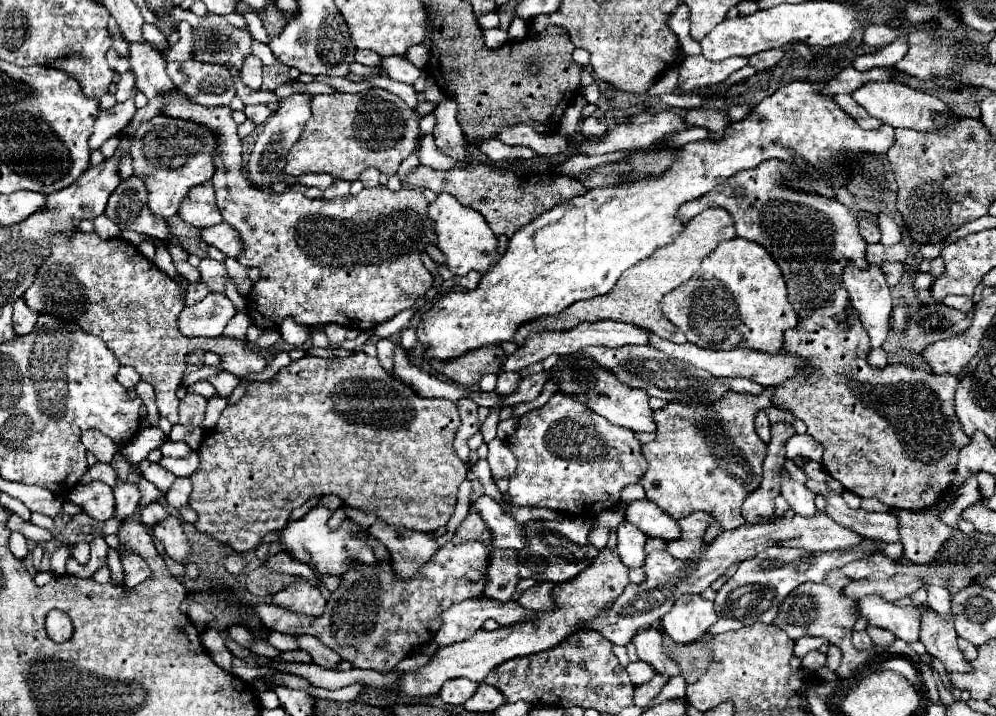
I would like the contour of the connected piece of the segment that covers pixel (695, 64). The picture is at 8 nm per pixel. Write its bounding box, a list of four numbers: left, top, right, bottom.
[678,55,748,93]

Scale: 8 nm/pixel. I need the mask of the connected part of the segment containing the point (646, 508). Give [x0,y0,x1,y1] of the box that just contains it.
[626,499,682,541]

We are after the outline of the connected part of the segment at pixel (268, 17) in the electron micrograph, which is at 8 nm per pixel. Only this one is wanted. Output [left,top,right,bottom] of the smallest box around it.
[260,1,286,35]

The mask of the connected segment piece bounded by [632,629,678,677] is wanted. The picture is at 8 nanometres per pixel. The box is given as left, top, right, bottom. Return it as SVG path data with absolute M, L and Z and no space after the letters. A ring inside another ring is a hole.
M656 629L638 631L638 635L634 635L632 643L636 645L638 659L650 663L656 673L670 673L670 677L678 675L678 663L670 663L670 657L662 651L660 631L656 631Z

